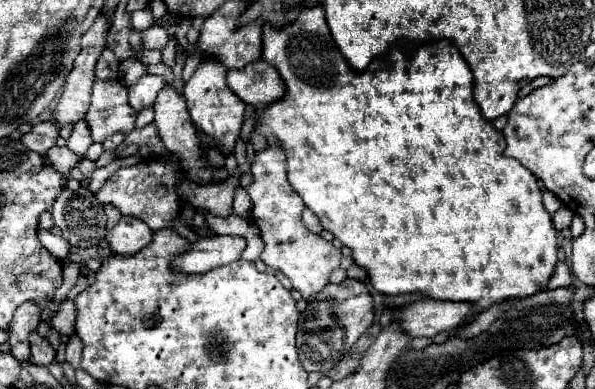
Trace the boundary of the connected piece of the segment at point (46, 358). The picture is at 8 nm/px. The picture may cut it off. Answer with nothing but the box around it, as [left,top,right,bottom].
[29,332,55,366]

